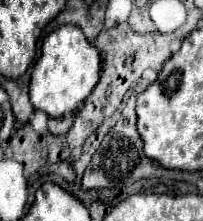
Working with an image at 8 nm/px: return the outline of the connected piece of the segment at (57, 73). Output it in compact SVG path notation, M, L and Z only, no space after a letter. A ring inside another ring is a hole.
M60 26L50 32L40 48L40 58L34 64L30 78L30 104L34 110L44 110L50 118L62 118L76 112L90 96L100 76L100 54L84 38L78 26Z

